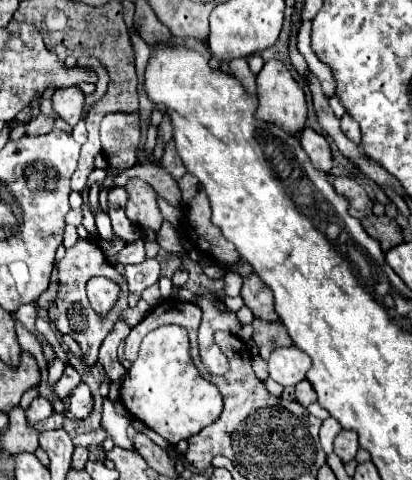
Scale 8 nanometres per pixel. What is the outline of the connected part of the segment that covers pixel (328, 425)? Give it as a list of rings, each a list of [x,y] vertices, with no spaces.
[[[327,417],[327,419],[323,421],[323,427],[321,427],[319,437],[321,437],[321,445],[323,445],[325,453],[331,453],[331,451],[333,451],[333,439],[337,437],[337,433],[339,433],[341,429],[343,429],[343,427],[341,427],[333,417]]]

